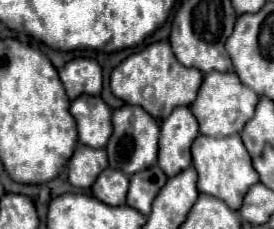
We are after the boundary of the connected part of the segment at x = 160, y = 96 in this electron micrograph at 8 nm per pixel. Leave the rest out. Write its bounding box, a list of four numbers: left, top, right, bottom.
[111,41,203,119]

